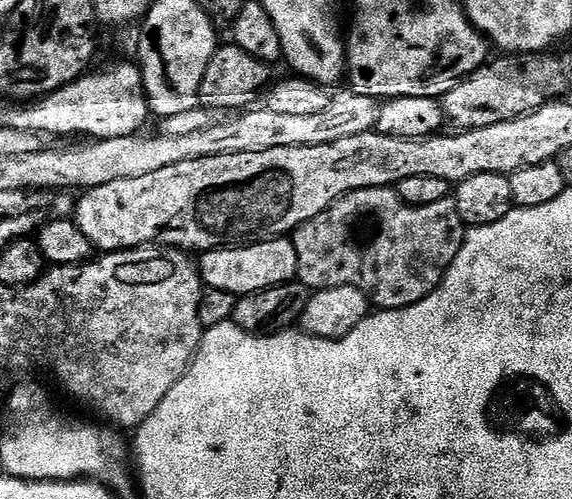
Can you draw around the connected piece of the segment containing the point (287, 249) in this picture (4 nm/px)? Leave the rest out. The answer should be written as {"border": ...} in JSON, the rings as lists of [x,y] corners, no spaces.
{"border":[[[272,238],[260,240],[258,244],[212,248],[202,253],[197,263],[199,275],[208,289],[228,291],[236,298],[248,296],[257,290],[290,284],[299,274],[297,250],[294,239],[291,238]]]}

